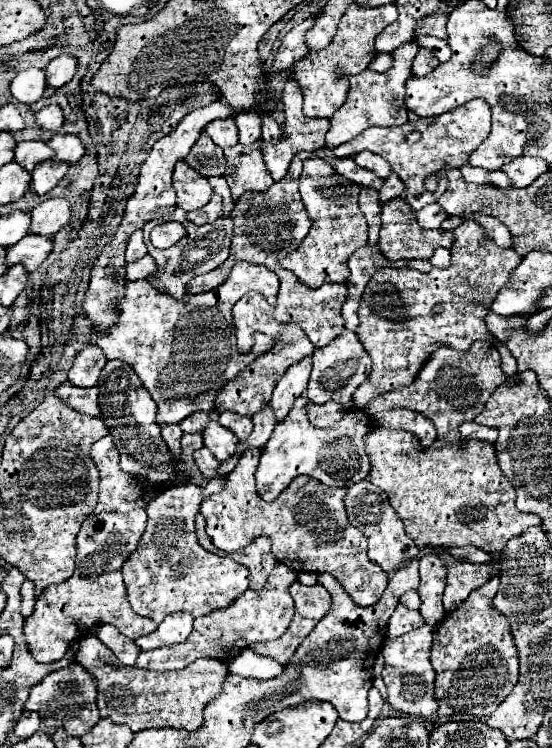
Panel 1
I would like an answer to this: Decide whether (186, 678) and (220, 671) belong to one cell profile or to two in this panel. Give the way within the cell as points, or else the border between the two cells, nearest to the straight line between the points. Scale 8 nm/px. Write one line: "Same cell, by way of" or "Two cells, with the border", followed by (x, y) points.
Same cell, by way of (220, 675)

